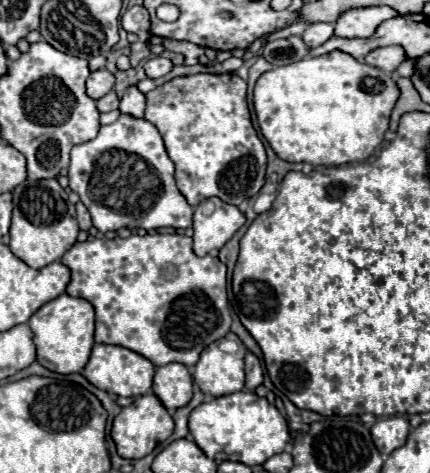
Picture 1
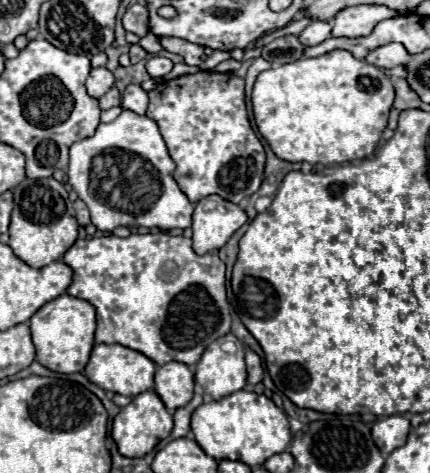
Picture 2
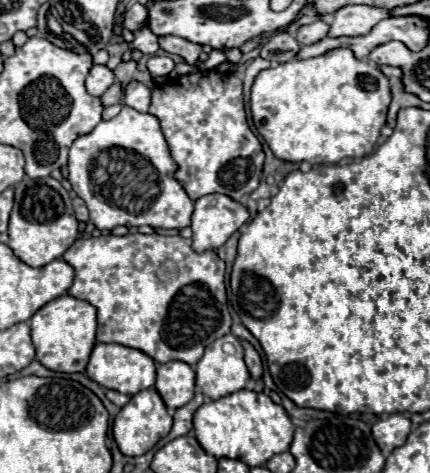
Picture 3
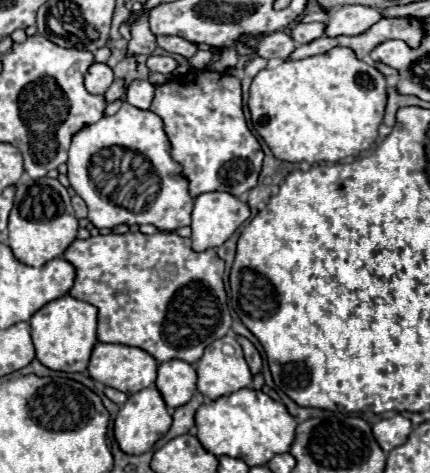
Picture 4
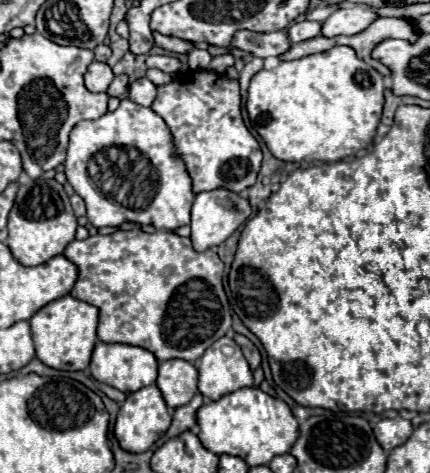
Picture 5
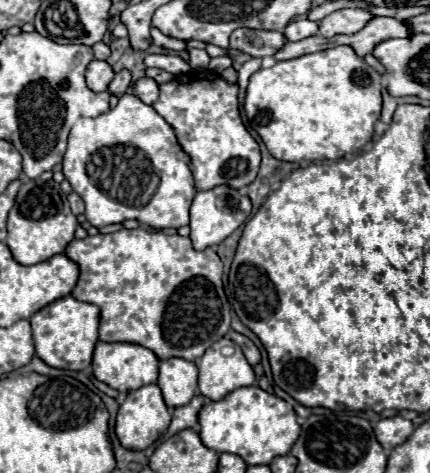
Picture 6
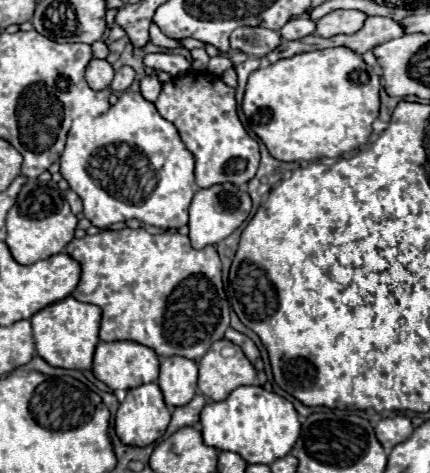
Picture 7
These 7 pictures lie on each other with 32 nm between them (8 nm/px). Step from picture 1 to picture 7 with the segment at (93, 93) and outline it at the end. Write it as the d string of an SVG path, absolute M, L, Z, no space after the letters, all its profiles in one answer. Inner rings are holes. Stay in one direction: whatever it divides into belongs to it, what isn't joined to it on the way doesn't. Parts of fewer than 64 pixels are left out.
M92 58L88 62L88 68L86 68L86 82L92 90L104 90L110 86L114 78L114 70L112 66L106 62L106 60L100 60L100 58Z

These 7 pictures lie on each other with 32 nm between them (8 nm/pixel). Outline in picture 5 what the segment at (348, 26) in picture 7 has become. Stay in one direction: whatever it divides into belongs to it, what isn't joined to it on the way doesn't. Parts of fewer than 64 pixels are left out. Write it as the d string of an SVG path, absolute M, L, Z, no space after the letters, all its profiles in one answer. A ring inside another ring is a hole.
M344 4L336 12L332 12L324 22L322 22L322 34L326 38L340 36L340 34L358 34L362 32L370 22L374 22L378 14L362 4Z

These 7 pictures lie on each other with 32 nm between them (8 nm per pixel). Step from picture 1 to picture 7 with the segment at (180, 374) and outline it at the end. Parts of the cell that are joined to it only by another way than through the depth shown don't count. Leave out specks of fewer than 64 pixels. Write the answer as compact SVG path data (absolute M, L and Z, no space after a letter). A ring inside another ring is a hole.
M184 356L164 358L160 364L158 386L164 392L164 400L168 406L184 406L196 394L198 382L198 366L194 360Z

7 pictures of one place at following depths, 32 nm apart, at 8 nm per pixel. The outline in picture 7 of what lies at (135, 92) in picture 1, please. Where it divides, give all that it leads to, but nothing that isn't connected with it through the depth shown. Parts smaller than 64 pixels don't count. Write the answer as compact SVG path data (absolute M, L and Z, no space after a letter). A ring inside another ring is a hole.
M156 74L146 76L146 78L140 82L140 92L142 92L142 94L144 94L144 98L146 98L146 100L150 100L150 102L154 102L154 100L158 98L160 90L162 90L162 82L158 80L158 76L156 76Z

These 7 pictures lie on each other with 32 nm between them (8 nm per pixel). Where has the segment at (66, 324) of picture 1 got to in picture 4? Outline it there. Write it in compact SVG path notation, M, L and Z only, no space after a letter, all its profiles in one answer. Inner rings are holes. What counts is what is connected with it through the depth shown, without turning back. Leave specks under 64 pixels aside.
M70 294L48 302L30 318L36 358L52 370L84 372L96 344L96 316L98 310L92 304L76 300Z

